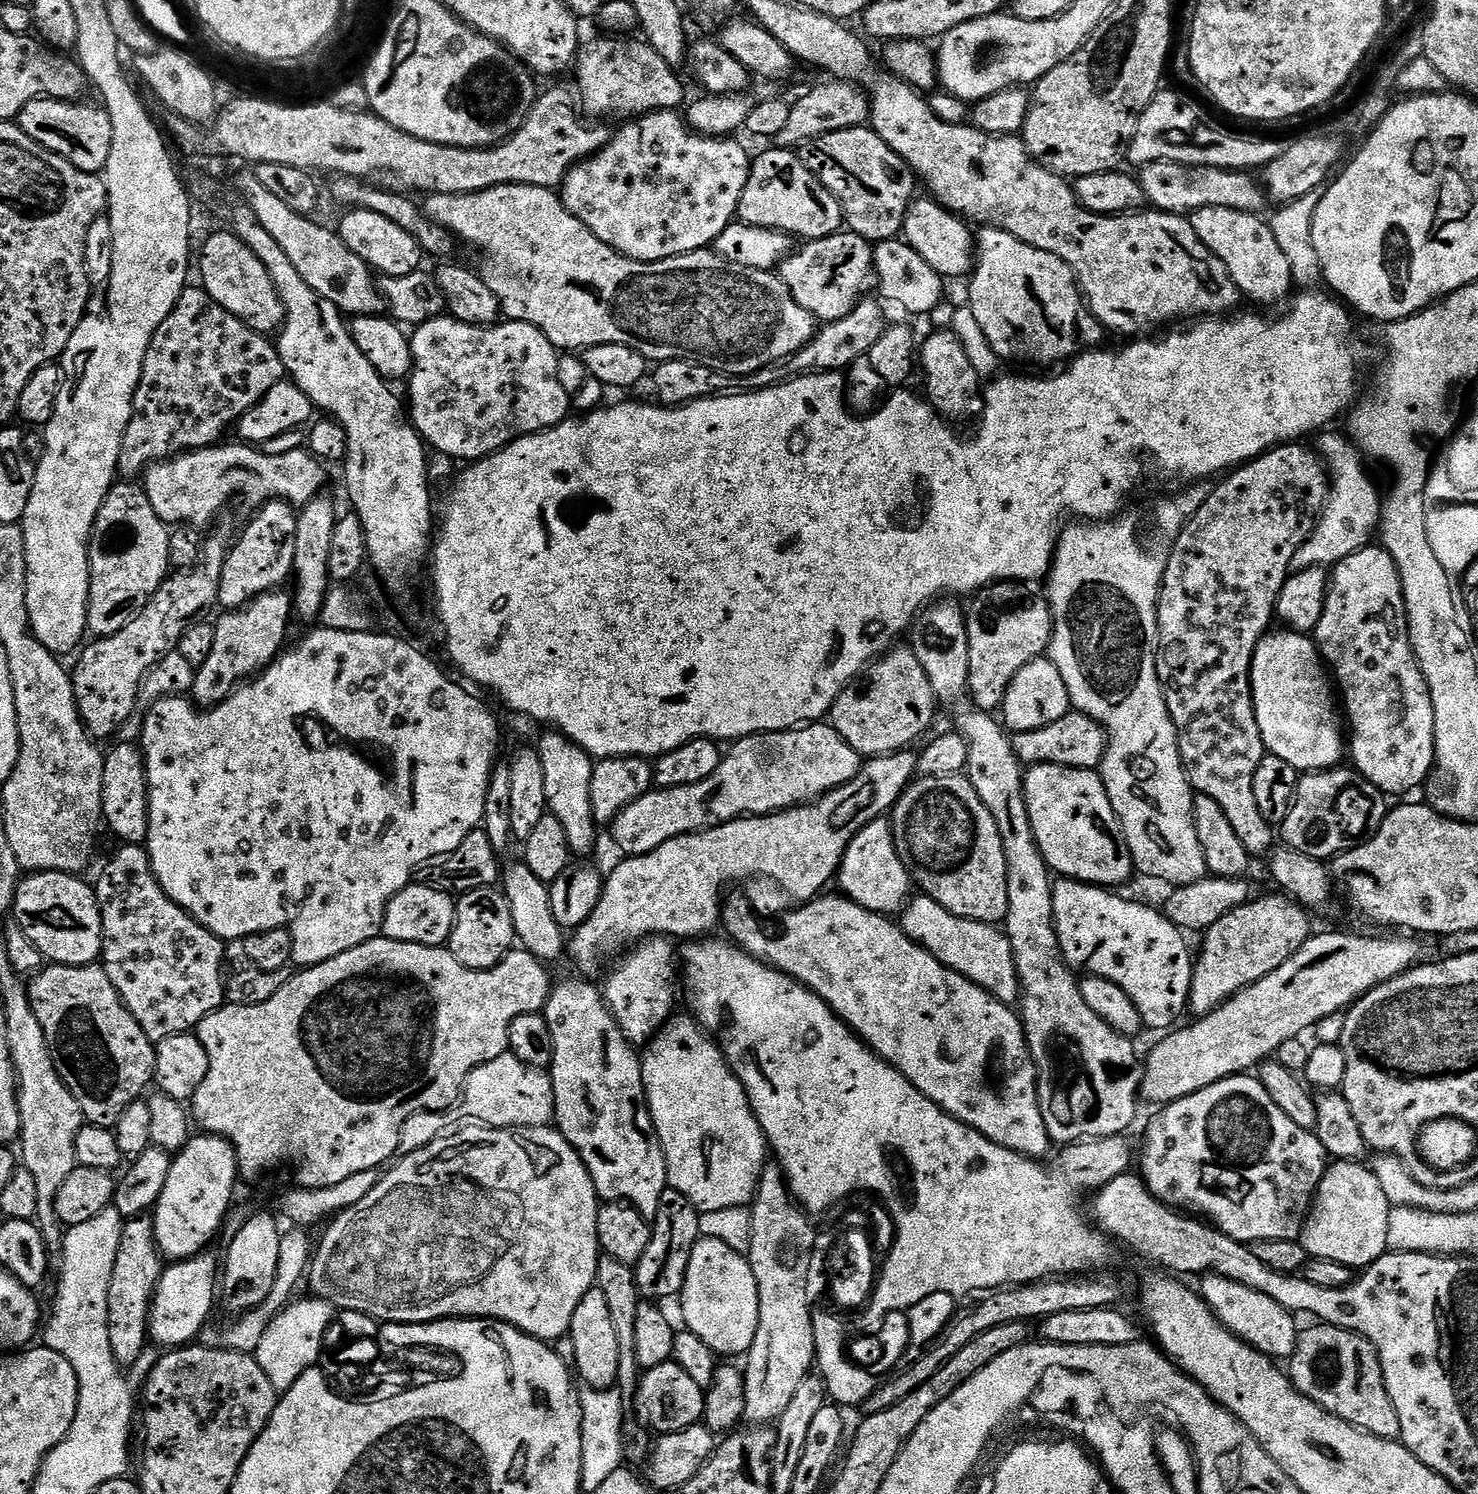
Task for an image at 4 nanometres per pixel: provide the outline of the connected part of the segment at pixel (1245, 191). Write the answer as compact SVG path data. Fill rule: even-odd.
M1159 160L1153 164L1145 164L1138 172L1145 201L1153 209L1173 214L1191 214L1211 204L1221 204L1243 212L1259 213L1260 207L1266 204L1266 196L1258 187L1257 177L1255 180L1252 176L1255 175L1247 171L1232 172L1229 168L1175 164L1173 160Z

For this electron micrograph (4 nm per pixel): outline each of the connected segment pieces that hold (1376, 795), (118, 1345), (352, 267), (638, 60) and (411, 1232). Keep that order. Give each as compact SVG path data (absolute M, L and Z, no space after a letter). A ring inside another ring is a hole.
M1348 766L1301 775L1296 781L1292 806L1282 825L1283 843L1311 860L1331 861L1341 852L1355 848L1369 833L1379 828L1390 811L1390 804L1384 800L1387 800L1385 793Z
M129 1216L122 1226L122 1242L118 1242L118 1259L114 1261L114 1274L110 1278L110 1294L108 1295L108 1325L110 1326L110 1350L114 1350L114 1358L121 1369L128 1370L131 1364L136 1364L144 1356L144 1343L150 1340L150 1309L152 1297L160 1275L166 1267L165 1257L161 1256L160 1248L156 1245L156 1231L152 1216Z
M248 170L237 178L243 199L254 210L262 230L266 230L282 246L282 251L290 258L290 263L298 270L306 286L314 290L314 294L322 294L329 302L334 302L345 317L378 316L385 311L386 303L378 287L377 277L346 242L342 242L339 231L323 228L315 224L315 219L294 214L290 206L285 206L276 195L270 194L262 182L258 182L255 171Z
M610 39L614 40L592 40L589 44L587 41L576 53L575 91L582 108L584 103L583 111L589 117L613 112L616 116L624 116L623 118L635 118L645 116L648 112L676 110L685 103L684 84L676 77L677 69L666 63L662 54L651 48L647 40Z
M501 1126L472 1127L476 1128L464 1128L453 1136L441 1135L439 1140L430 1142L430 1146L409 1156L400 1156L360 1202L339 1213L331 1221L333 1224L325 1230L320 1245L315 1245L314 1255L306 1272L306 1284L312 1287L313 1297L327 1300L336 1310L370 1314L376 1321L388 1326L428 1324L431 1320L453 1318L483 1318L511 1324L528 1336L535 1336L545 1342L556 1342L552 1340L560 1340L563 1336L565 1339L571 1333L574 1310L578 1310L578 1302L582 1302L582 1298L586 1298L588 1291L595 1285L596 1271L602 1255L598 1242L598 1214L602 1201L596 1194L594 1182L582 1158L555 1127L516 1126L513 1127L513 1132L508 1128L500 1128Z

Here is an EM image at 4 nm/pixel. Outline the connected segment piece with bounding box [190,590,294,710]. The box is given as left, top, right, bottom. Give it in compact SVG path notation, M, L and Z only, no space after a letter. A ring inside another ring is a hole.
M284 590L264 592L243 608L224 610L214 620L216 633L214 646L210 646L210 658L201 668L195 669L191 699L201 709L215 708L232 695L249 678L264 671L277 656L285 651L284 639L288 636L288 623L294 620L294 600Z

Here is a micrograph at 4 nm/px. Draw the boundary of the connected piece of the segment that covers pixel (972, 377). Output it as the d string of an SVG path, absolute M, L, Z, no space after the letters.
M932 330L922 340L918 348L918 368L924 371L924 388L926 399L939 416L949 422L957 422L972 408L972 399L977 399L982 388L982 378L970 366L970 358L966 358L966 350L962 350L962 342L950 330Z

